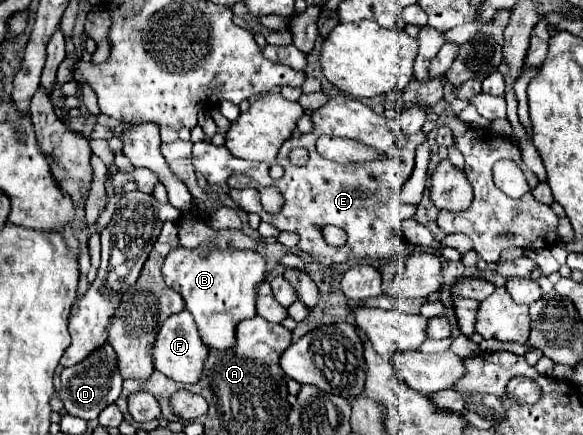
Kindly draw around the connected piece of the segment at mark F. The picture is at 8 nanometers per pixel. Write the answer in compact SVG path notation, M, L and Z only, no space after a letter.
M188 310L172 314L164 322L164 326L160 328L160 334L156 338L156 344L154 344L154 368L158 372L162 372L164 376L176 380L176 382L190 386L190 384L196 384L200 380L206 358L208 358L208 348L200 340L200 334L198 334L198 328L194 324L192 314Z

